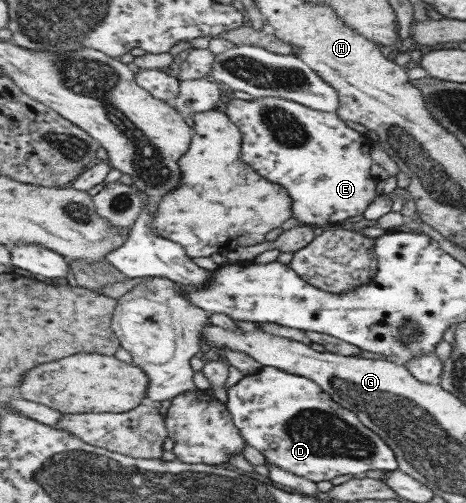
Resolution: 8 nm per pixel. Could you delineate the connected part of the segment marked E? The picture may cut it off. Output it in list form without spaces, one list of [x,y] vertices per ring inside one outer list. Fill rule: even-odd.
[[[259,97],[253,98],[253,100],[250,101],[232,98],[227,102],[225,112],[232,120],[234,120],[235,125],[238,125],[242,131],[242,158],[246,160],[251,167],[254,167],[255,170],[259,172],[259,175],[262,175],[265,179],[268,179],[273,183],[287,188],[287,191],[290,192],[291,197],[294,199],[294,217],[299,223],[311,226],[332,227],[334,224],[339,224],[341,221],[349,219],[349,217],[364,215],[371,203],[375,202],[375,199],[381,196],[381,193],[377,191],[377,182],[379,179],[371,175],[371,167],[373,167],[374,163],[373,160],[371,160],[371,146],[373,141],[369,140],[369,137],[366,134],[361,135],[359,131],[347,127],[347,123],[343,123],[343,119],[339,118],[337,113],[319,111],[307,107],[307,105],[297,103],[297,101],[291,101],[281,97]]]

